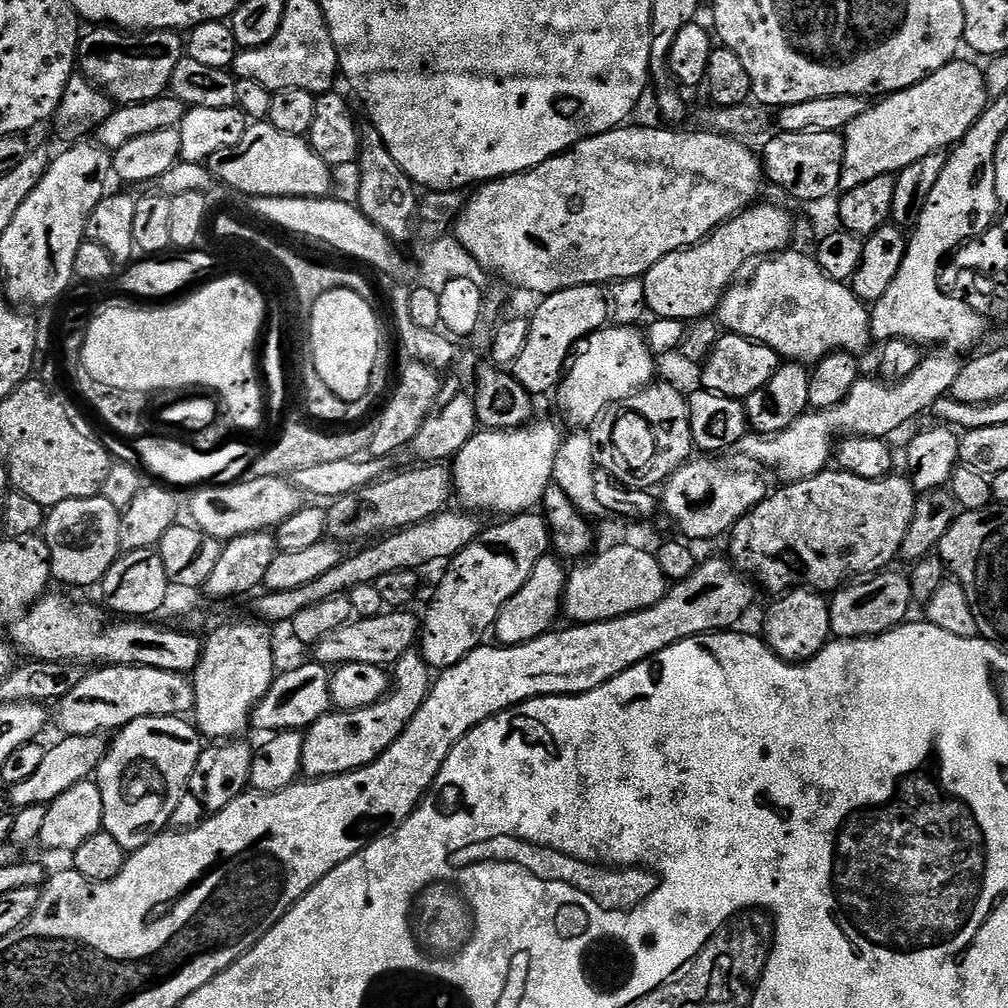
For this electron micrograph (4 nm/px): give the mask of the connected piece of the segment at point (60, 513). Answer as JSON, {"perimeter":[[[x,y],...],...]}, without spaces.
{"perimeter":[[[101,495],[74,498],[51,509],[47,513],[42,535],[48,541],[53,577],[76,588],[99,585],[122,552],[118,538],[120,514],[121,509],[110,506],[110,502]]]}

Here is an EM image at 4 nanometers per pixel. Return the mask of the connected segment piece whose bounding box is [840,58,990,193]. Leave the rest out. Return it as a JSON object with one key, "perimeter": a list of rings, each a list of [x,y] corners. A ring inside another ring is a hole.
{"perimeter":[[[957,58],[922,82],[901,92],[890,92],[875,103],[858,114],[842,133],[841,193],[862,186],[862,182],[870,182],[870,178],[899,174],[906,166],[926,158],[926,154],[944,152],[959,144],[980,121],[990,97],[981,65]]]}

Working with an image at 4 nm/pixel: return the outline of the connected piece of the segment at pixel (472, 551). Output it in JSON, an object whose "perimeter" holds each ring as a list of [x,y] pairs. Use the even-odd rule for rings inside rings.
{"perimeter":[[[516,514],[511,518],[504,518],[501,524],[496,524],[493,528],[485,527],[477,540],[470,542],[457,556],[453,556],[448,568],[444,572],[444,577],[440,580],[440,585],[436,588],[436,593],[432,596],[432,601],[428,604],[428,609],[422,616],[422,627],[418,632],[418,651],[424,657],[429,669],[443,670],[454,666],[468,652],[481,647],[484,635],[489,635],[490,629],[495,625],[498,614],[502,610],[504,603],[530,578],[534,566],[549,551],[550,533],[548,521],[540,514]]]}

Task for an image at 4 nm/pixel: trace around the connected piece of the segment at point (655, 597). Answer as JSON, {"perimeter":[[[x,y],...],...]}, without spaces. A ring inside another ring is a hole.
{"perimeter":[[[624,545],[597,551],[583,566],[573,568],[576,569],[573,572],[571,569],[566,576],[562,608],[572,619],[569,621],[576,624],[597,624],[631,612],[641,612],[643,608],[652,608],[670,587],[670,581],[662,574],[662,566],[658,566],[655,555]]]}

